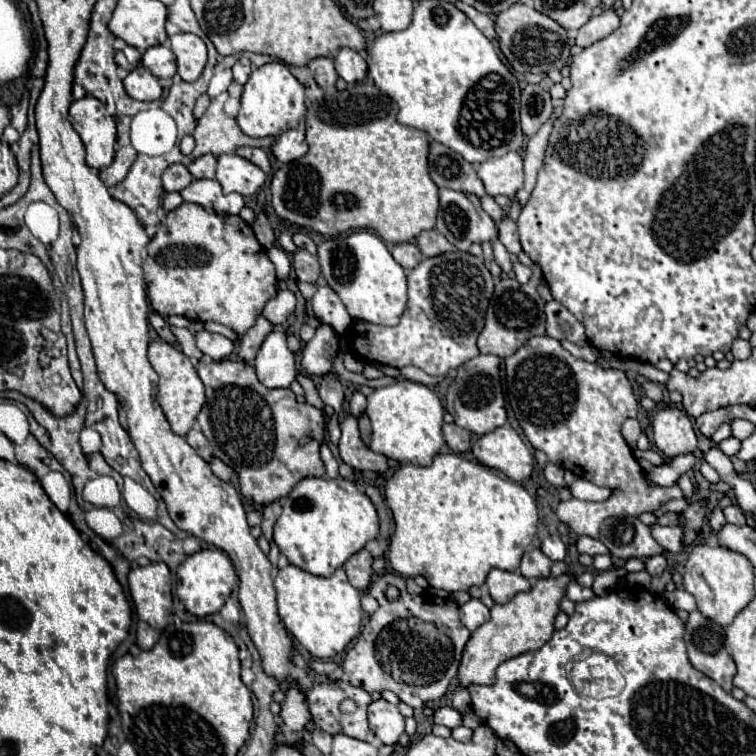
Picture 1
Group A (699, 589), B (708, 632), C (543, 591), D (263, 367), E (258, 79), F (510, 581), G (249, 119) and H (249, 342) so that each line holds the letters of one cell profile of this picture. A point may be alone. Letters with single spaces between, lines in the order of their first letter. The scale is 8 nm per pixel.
A
B
C
D
E G
F
H

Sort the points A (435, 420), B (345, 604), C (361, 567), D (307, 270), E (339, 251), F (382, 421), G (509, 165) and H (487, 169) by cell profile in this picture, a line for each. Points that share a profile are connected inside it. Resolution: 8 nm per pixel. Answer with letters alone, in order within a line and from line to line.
A F
B
C
D
E
G H

